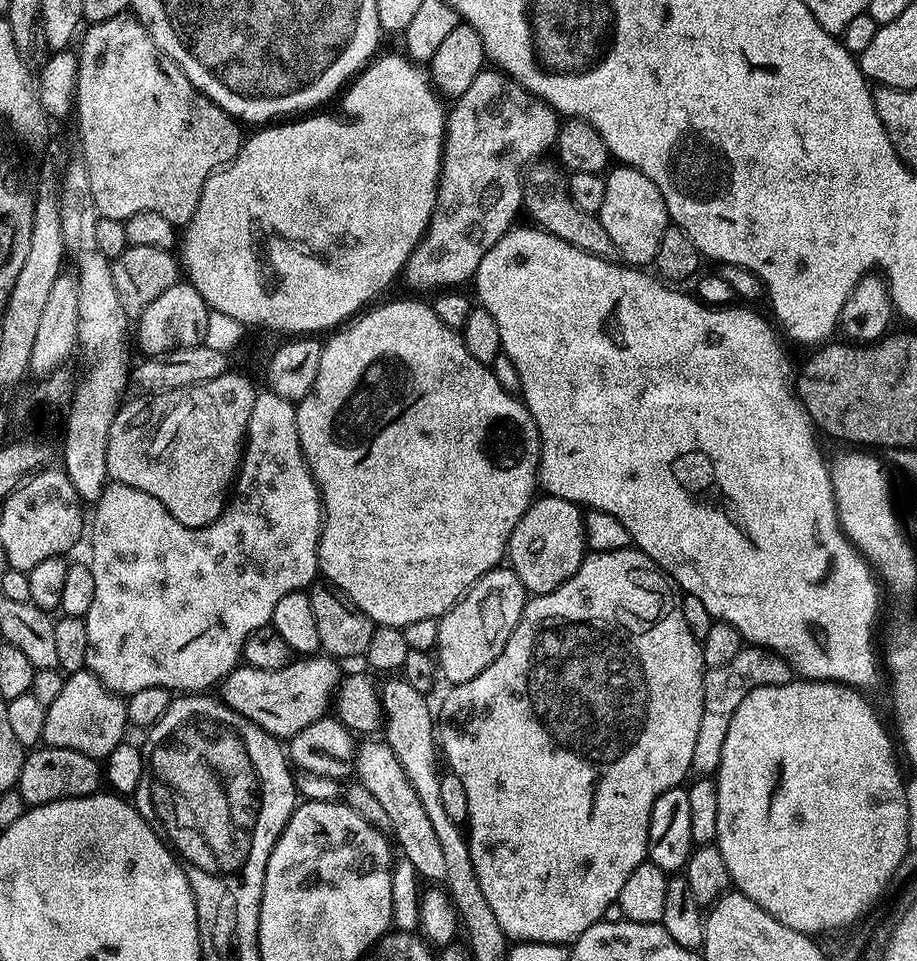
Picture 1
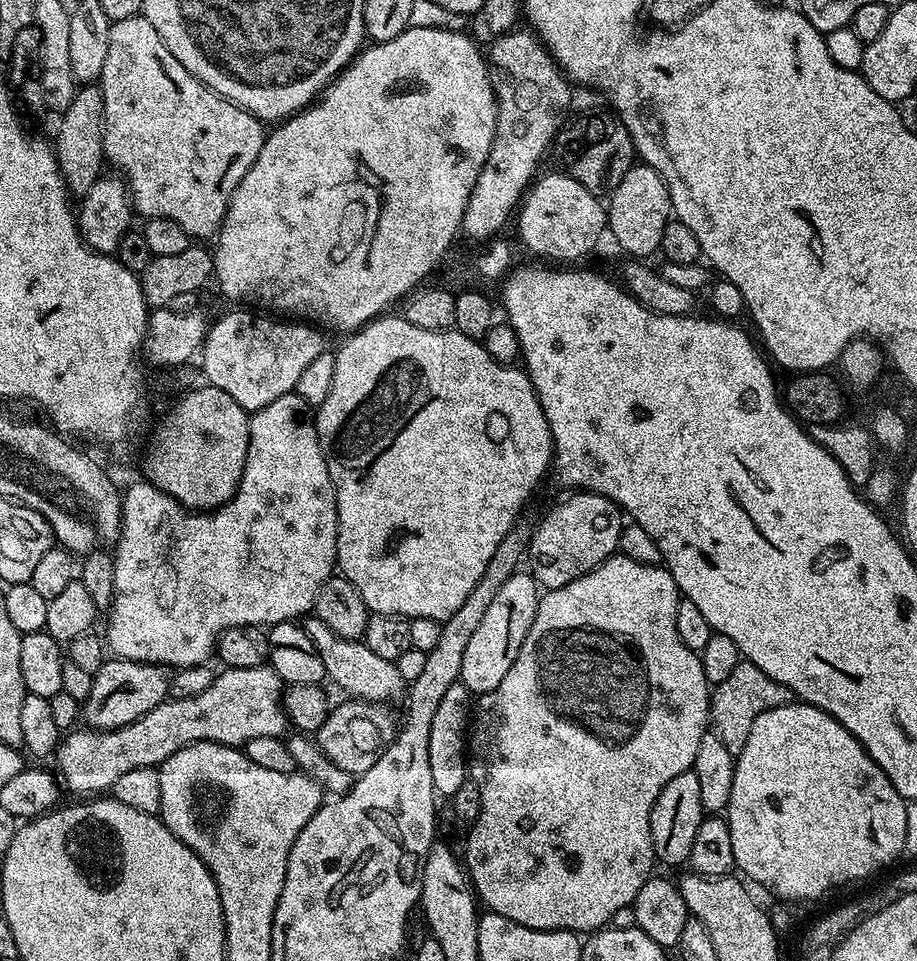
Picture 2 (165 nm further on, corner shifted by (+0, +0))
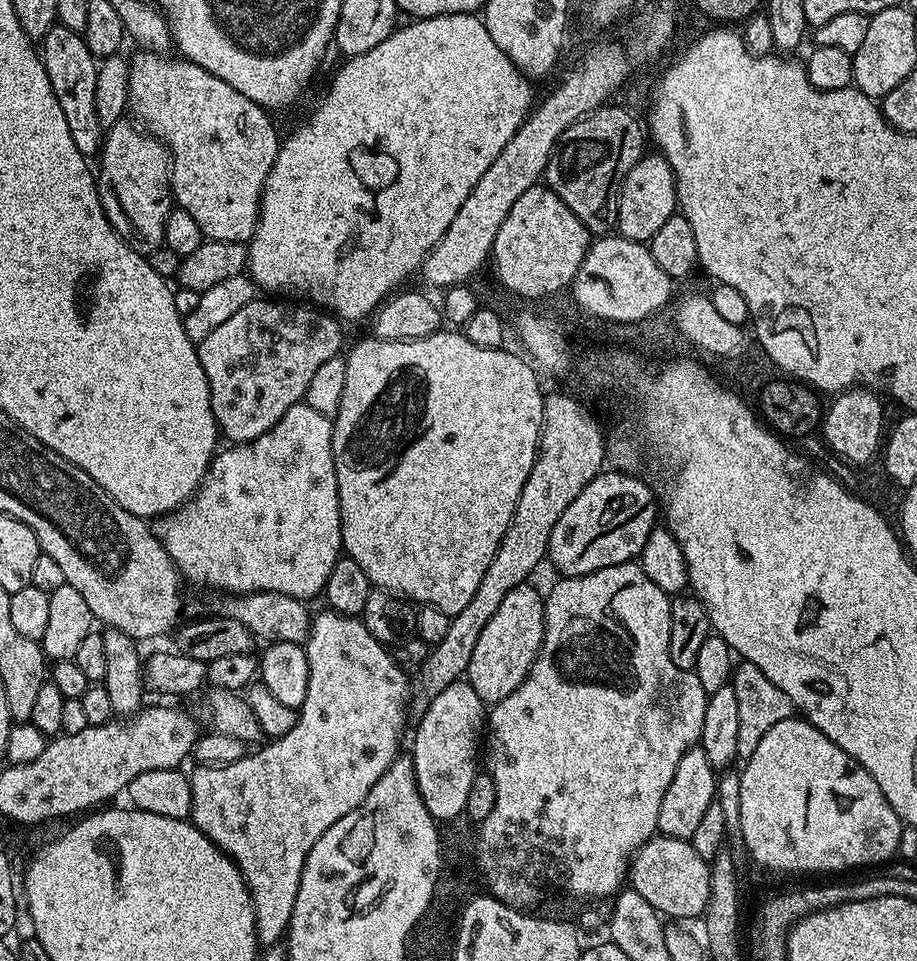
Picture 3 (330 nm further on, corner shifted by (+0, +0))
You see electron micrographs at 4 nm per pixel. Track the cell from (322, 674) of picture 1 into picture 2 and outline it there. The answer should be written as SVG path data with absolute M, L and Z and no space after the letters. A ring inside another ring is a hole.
M272 667L224 668L210 687L196 697L169 698L126 726L107 730L84 726L69 731L55 751L54 761L59 779L67 791L69 788L72 792L104 794L112 789L122 774L126 774L126 770L156 768L170 758L170 754L196 740L243 746L250 738L283 737L289 728L290 721L282 699L282 681Z

